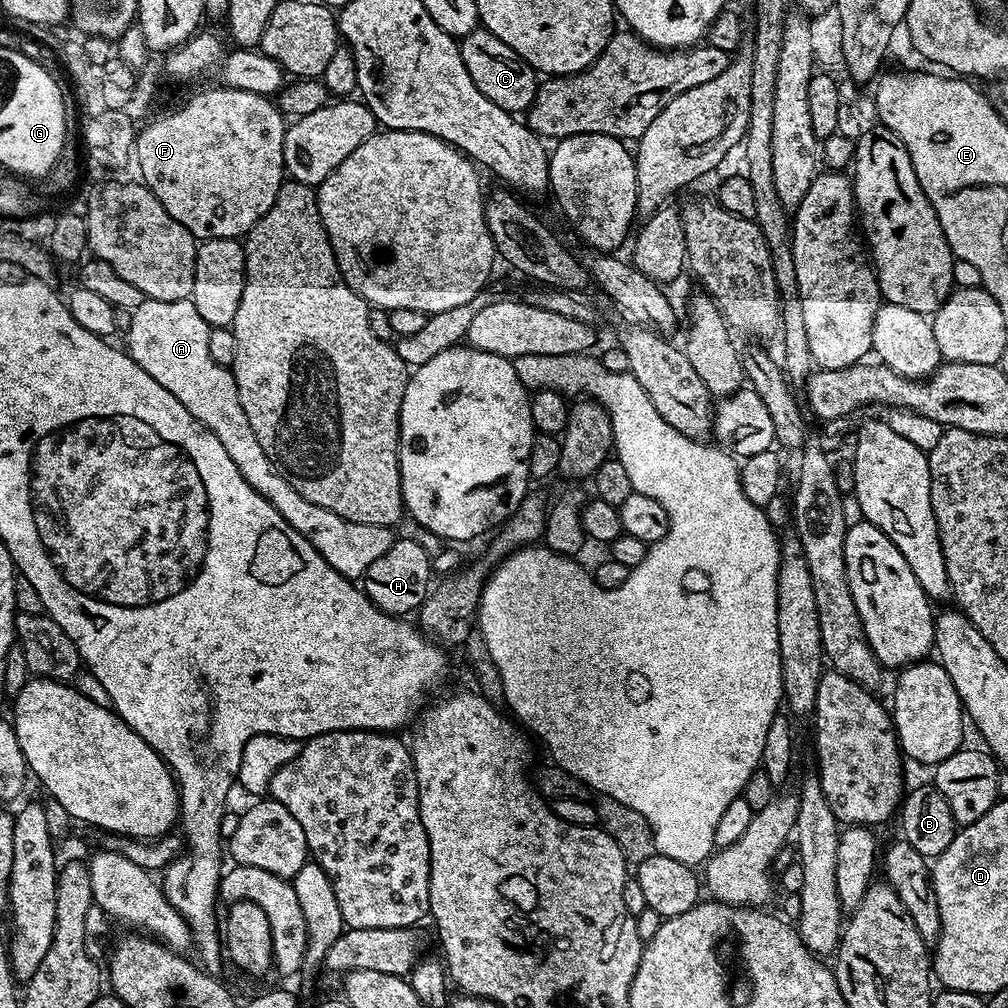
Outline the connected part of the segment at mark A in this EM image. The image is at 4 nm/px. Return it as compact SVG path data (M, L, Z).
M145 298L142 306L131 309L133 321L126 335L126 351L132 360L158 386L166 386L186 410L199 424L203 424L209 432L212 432L222 442L226 454L230 454L230 462L238 466L238 474L246 478L338 574L342 574L347 580L359 581L370 570L370 562L382 558L386 550L397 539L397 533L389 526L378 526L370 522L350 522L334 510L326 510L326 506L314 506L314 502L306 502L282 474L266 458L266 450L258 446L258 438L254 430L250 430L250 418L242 410L242 402L238 398L238 386L232 377L231 371L225 365L214 362L210 358L210 329L208 323L198 314L198 310L192 304L191 299L182 301L156 301Z

